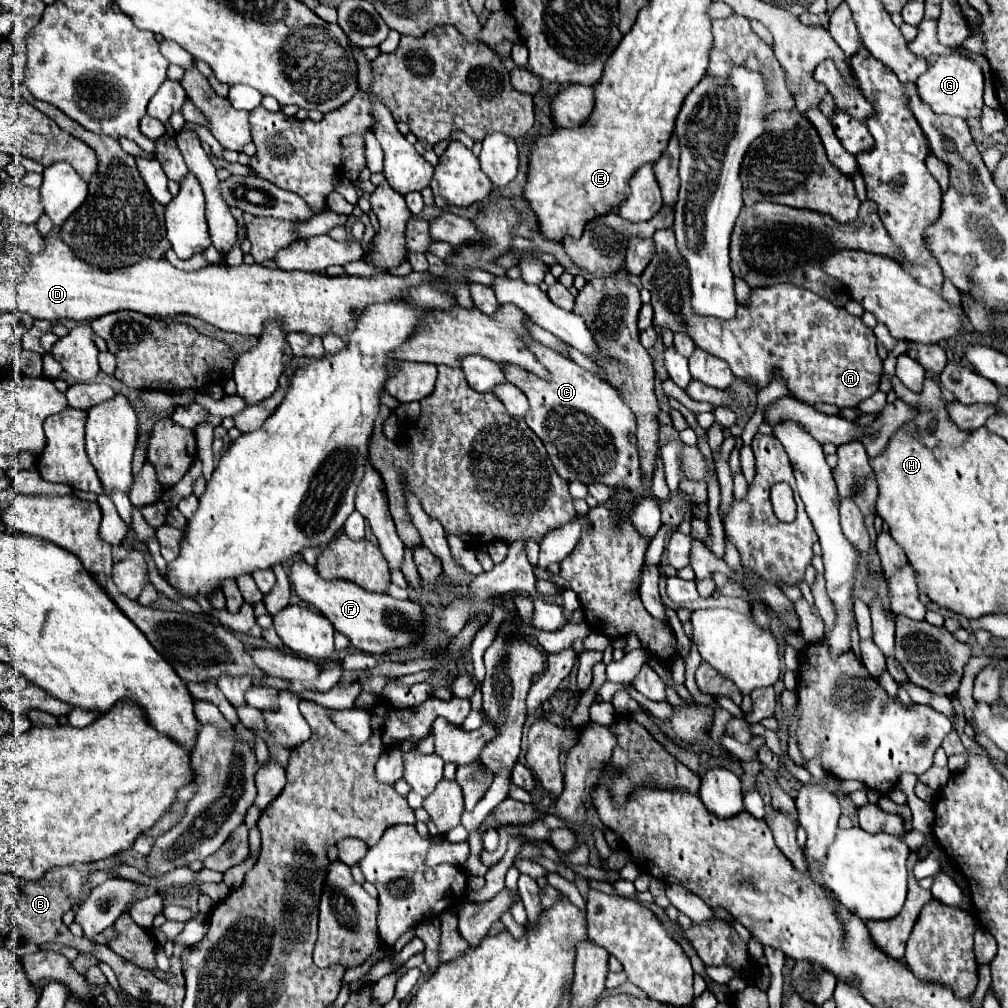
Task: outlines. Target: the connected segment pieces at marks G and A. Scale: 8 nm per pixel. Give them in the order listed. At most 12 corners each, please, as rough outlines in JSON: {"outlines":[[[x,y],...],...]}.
{"outlines":[[[959,53],[917,79],[933,113],[981,117],[983,71]],[[673,229],[641,273],[653,325],[809,403],[877,391],[873,329],[797,285],[697,317]]]}

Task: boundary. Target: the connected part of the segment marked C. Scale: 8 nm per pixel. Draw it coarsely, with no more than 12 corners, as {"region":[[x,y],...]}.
{"region":[[533,337],[501,363],[559,477],[645,489],[619,393]]}

